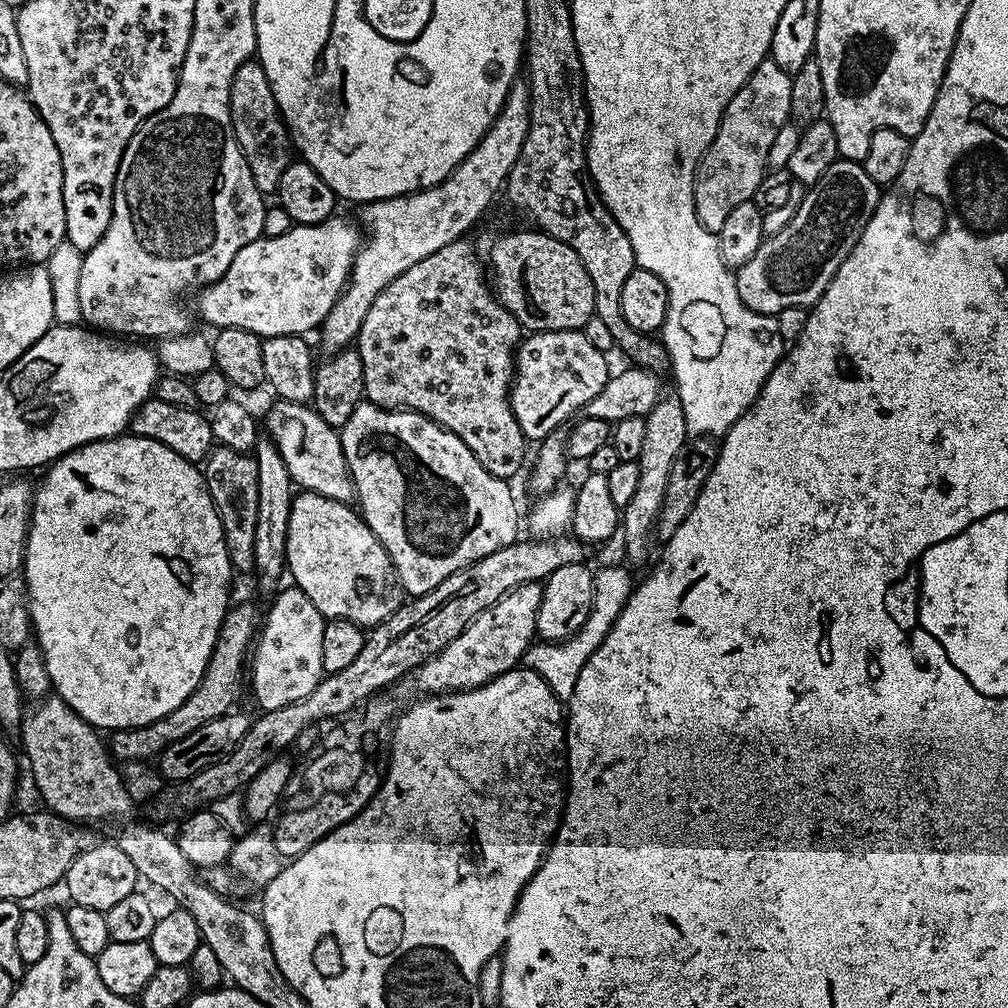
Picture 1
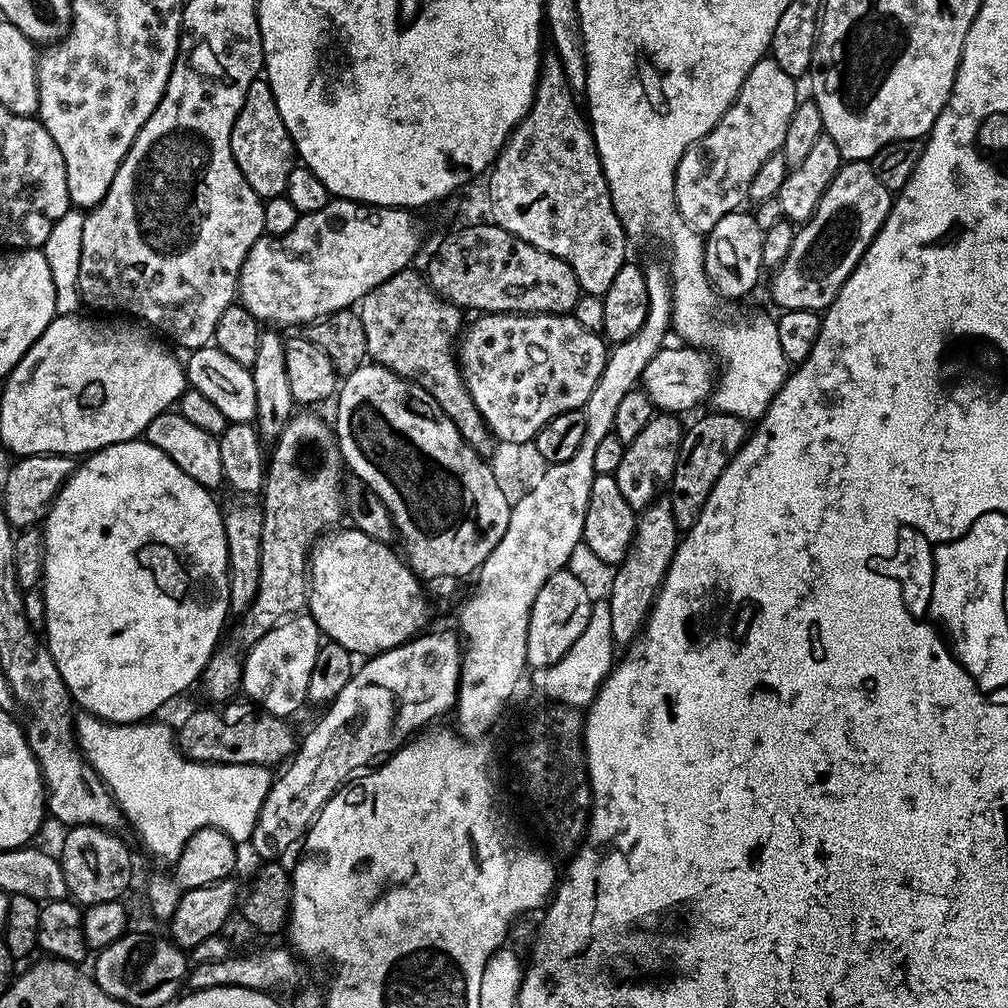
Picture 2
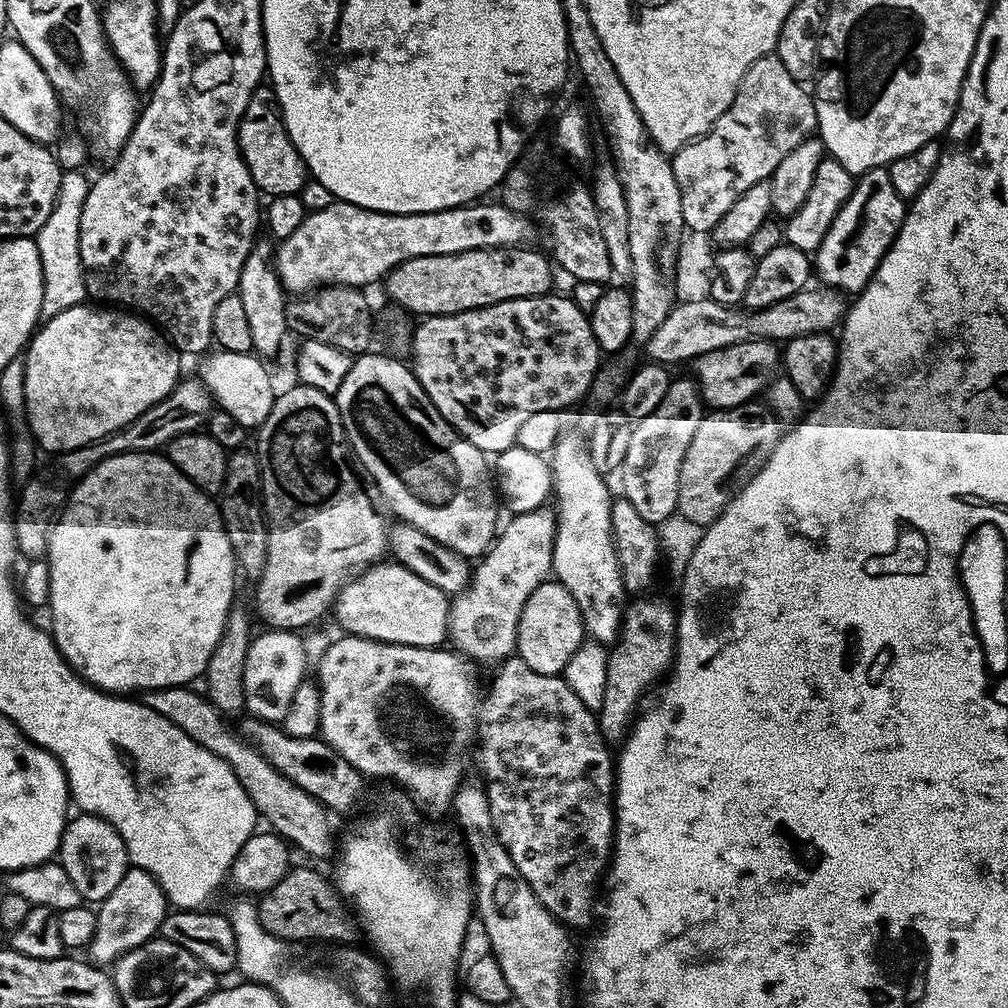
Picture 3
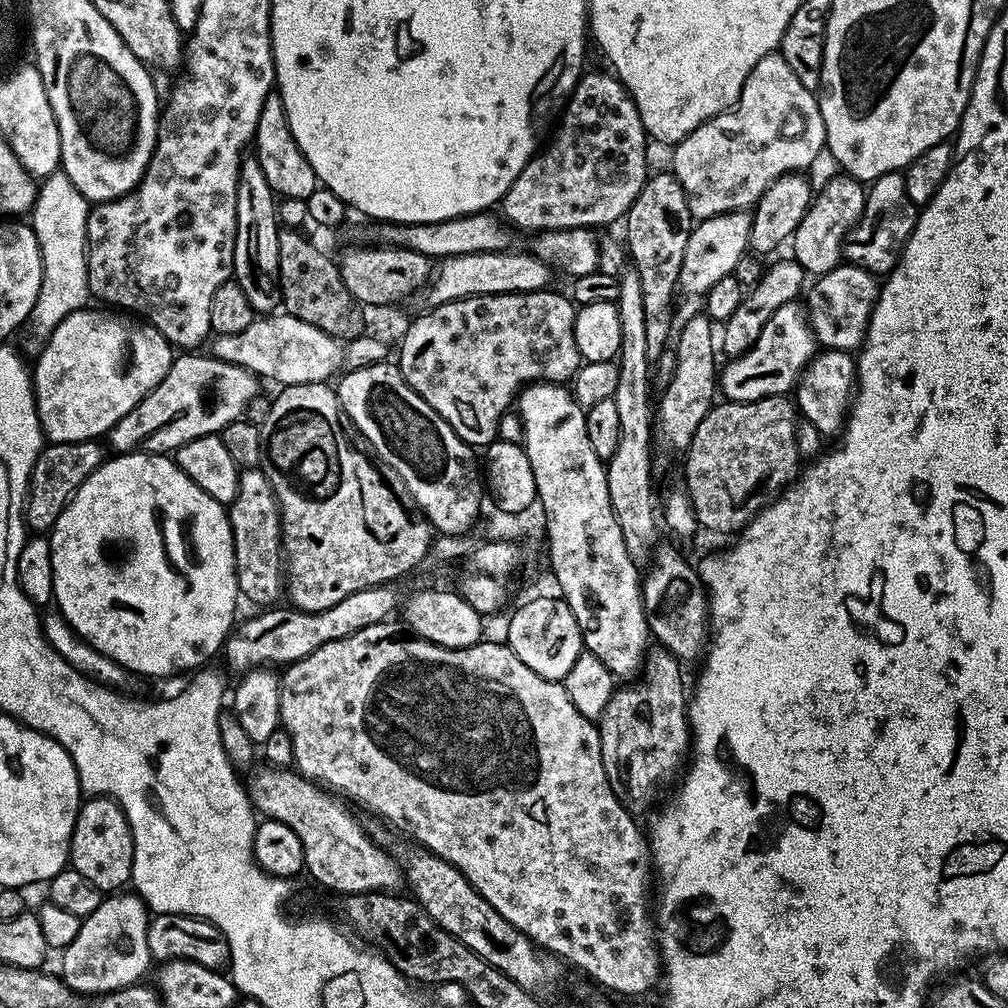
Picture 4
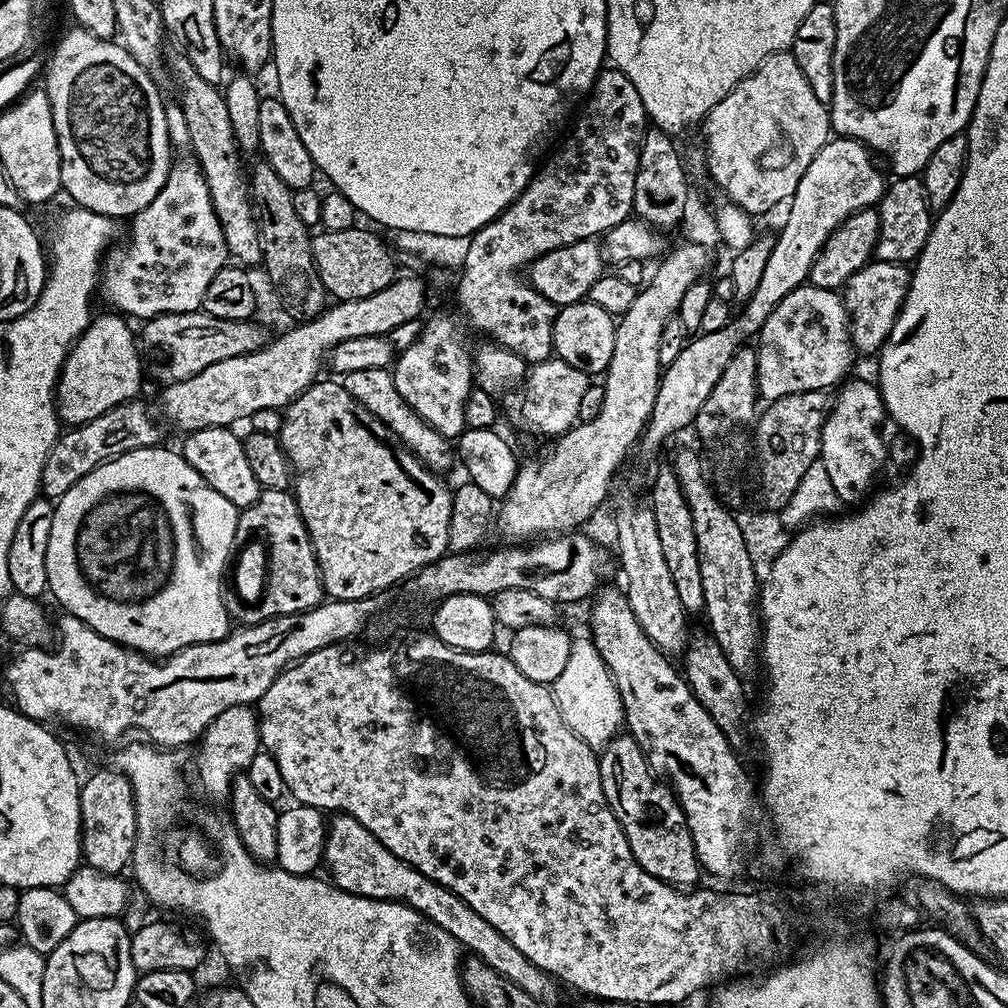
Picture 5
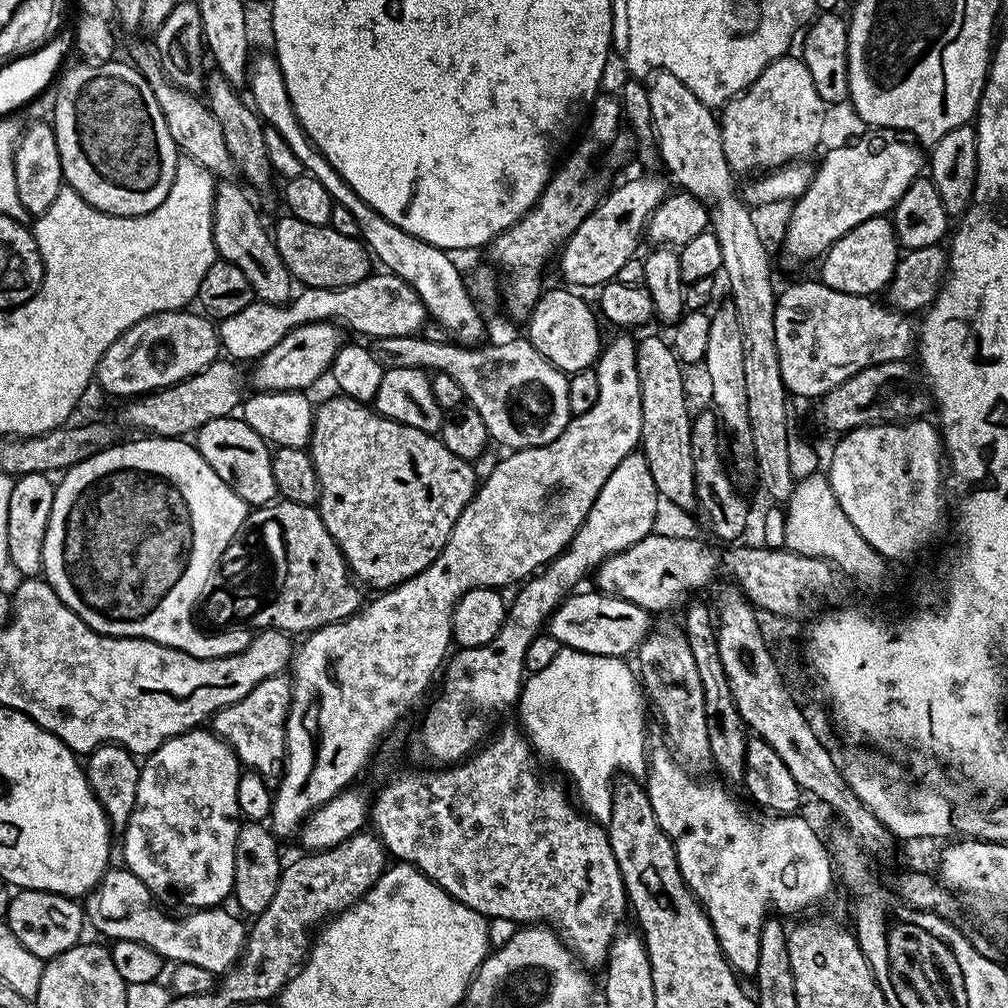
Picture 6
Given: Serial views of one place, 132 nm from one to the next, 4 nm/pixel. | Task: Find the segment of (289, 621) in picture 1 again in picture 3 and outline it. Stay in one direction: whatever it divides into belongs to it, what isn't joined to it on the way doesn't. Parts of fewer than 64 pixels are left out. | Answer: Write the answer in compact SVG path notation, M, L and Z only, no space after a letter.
M264 630L261 636L253 635L244 663L244 707L257 720L283 721L286 710L290 710L294 690L306 679L304 667L308 656L303 642L296 636L299 635L292 630Z

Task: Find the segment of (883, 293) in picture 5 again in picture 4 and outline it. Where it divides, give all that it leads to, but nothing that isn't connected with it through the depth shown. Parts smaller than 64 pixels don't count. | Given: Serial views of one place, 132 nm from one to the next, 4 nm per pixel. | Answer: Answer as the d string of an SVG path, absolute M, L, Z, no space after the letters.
M842 262L834 270L819 277L816 284L807 293L806 307L808 321L817 341L825 349L833 348L843 352L855 353L868 338L868 324L872 321L872 312L876 309L876 300L880 297L881 285L876 284L877 277L856 264Z

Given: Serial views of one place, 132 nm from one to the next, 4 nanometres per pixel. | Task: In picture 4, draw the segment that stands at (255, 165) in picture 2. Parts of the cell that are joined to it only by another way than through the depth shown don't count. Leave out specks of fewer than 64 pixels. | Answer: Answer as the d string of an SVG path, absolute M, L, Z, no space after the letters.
M279 91L268 93L266 102L262 102L262 114L258 114L258 126L254 137L254 159L262 166L262 174L266 174L266 182L272 187L277 197L289 200L298 198L308 200L318 187L318 181L310 162L302 154L298 142L294 142L294 134L290 130L290 122L286 118L284 103Z

